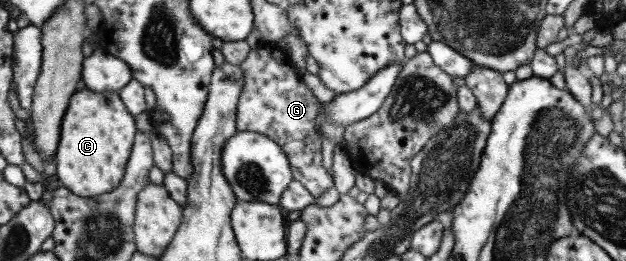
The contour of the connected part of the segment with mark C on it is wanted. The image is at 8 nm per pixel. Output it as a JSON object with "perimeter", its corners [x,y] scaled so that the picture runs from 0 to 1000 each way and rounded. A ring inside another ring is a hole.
{"perimeter":[[[129,333],[117,364],[104,441],[89,586],[89,670],[104,720],[129,755],[173,743],[185,728],[196,682],[216,517],[212,448],[203,433],[187,352],[142,349]]]}

